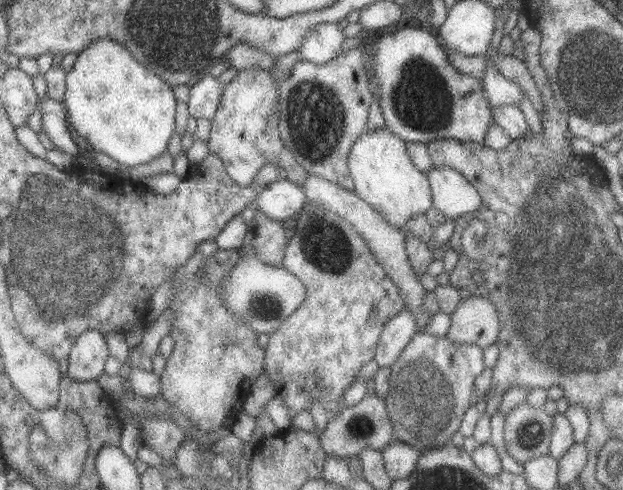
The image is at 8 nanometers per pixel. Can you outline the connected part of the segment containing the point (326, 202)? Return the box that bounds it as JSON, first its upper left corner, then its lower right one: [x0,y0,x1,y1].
[301,173,432,332]

